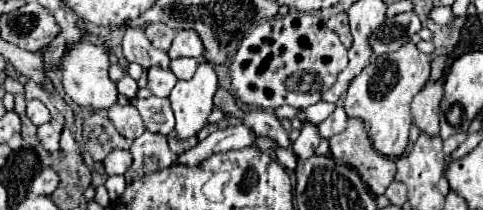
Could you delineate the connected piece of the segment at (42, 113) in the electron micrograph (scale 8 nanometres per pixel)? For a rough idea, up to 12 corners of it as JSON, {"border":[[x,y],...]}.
{"border":[[28,101],[26,115],[36,127],[52,119],[40,101]]}

